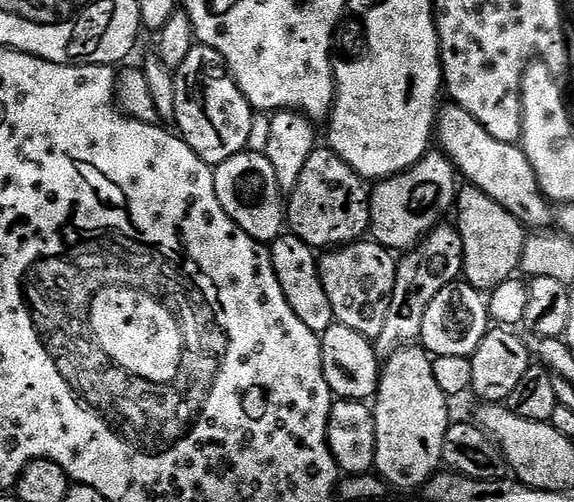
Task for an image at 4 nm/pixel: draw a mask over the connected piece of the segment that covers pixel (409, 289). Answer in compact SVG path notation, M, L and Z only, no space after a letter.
M438 224L433 230L429 230L411 250L397 261L394 292L386 316L386 324L382 332L374 339L377 353L387 356L394 353L399 346L415 343L420 336L426 308L430 308L430 300L434 300L434 296L438 296L442 288L446 288L463 275L462 236L455 225L444 225Z

